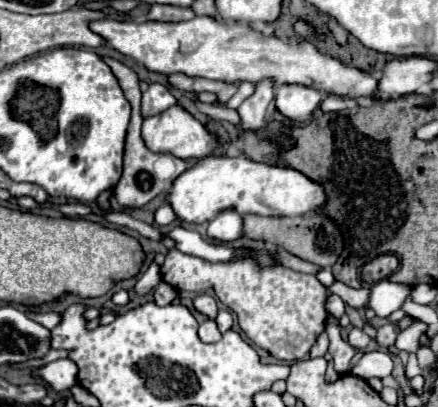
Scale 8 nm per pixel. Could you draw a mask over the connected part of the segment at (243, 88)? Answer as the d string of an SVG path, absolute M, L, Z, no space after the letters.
M242 82L238 84L237 92L228 102L226 102L226 106L228 108L238 108L248 96L251 96L254 92L254 85L250 82Z

